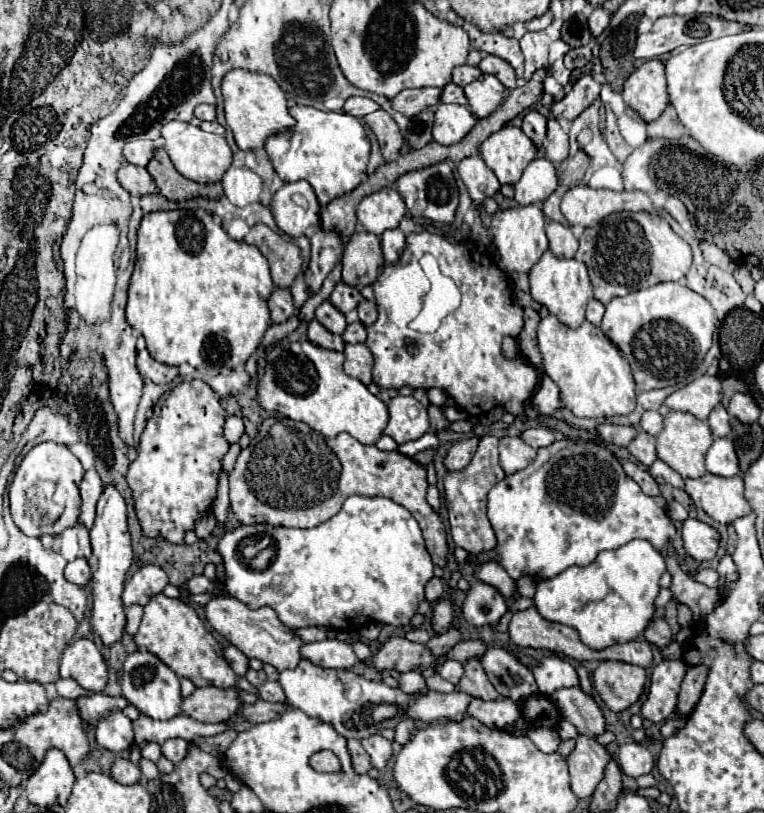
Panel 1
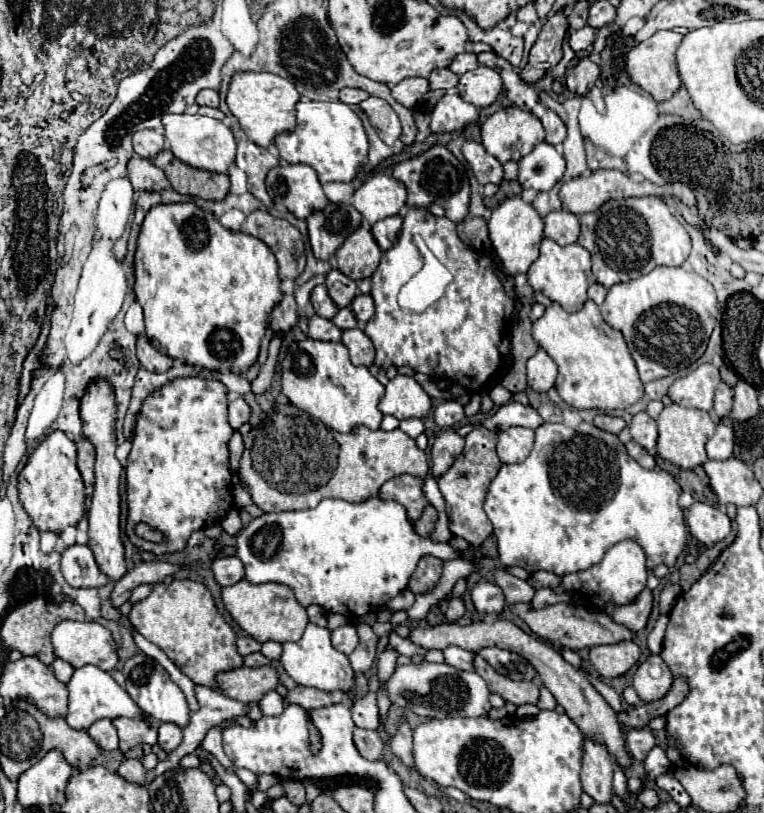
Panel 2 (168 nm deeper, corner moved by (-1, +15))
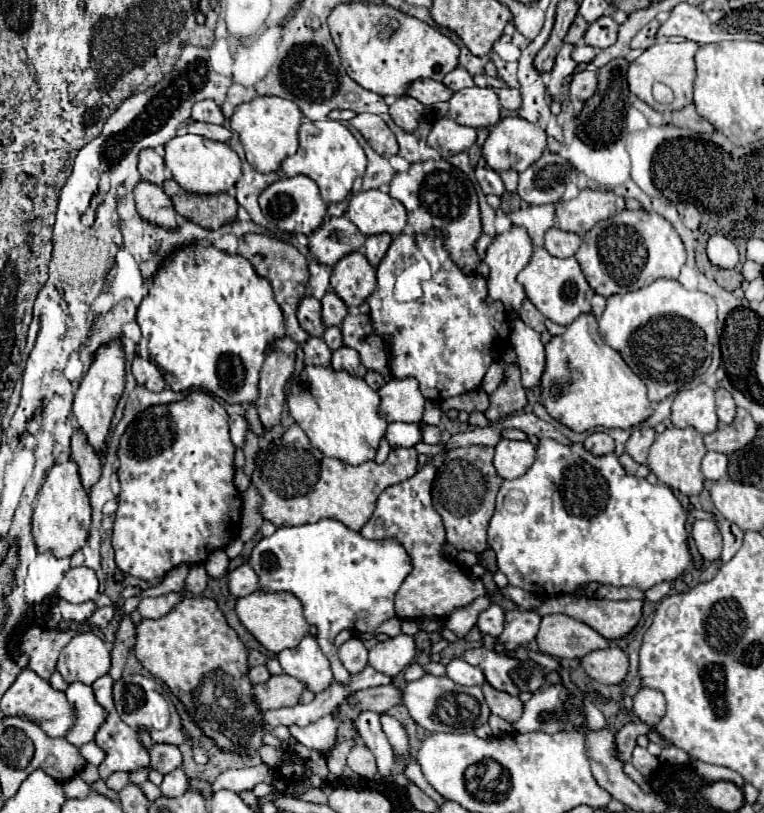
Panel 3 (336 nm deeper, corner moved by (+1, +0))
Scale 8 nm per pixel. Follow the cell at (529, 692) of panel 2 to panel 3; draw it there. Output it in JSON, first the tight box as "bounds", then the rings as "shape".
{"bounds":[482,683,524,723],"shape":[[[484,683],[482,691],[484,691],[486,703],[488,703],[488,707],[490,707],[490,711],[494,715],[514,723],[524,713],[524,703],[518,697],[512,697],[508,693],[502,693],[502,691],[496,691],[490,683]]]}

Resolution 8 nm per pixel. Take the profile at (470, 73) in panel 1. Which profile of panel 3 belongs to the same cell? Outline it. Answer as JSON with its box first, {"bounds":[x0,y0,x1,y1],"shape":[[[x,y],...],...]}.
{"bounds":[444,67,474,91],"shape":[[[456,67],[454,71],[450,71],[446,77],[444,77],[444,85],[452,91],[460,91],[464,87],[472,87],[474,81],[472,81],[472,75],[468,71],[464,71],[464,67]]]}

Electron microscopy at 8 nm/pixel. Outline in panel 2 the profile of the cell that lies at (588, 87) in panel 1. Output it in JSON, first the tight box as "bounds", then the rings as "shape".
{"bounds":[566,58,600,96],"shape":[[[582,58],[576,68],[572,70],[572,74],[568,74],[566,78],[566,88],[572,92],[572,94],[578,94],[578,96],[584,96],[592,90],[594,82],[598,80],[600,76],[600,68],[598,64],[594,64],[590,58]]]}

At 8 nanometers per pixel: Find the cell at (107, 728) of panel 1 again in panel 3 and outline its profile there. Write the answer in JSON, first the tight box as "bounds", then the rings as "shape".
{"bounds":[80,741,106,767],"shape":[[[92,741],[92,743],[86,743],[84,747],[80,747],[80,753],[82,753],[84,759],[86,759],[90,765],[94,765],[94,767],[98,767],[98,765],[106,759],[104,749],[98,747],[94,741]]]}

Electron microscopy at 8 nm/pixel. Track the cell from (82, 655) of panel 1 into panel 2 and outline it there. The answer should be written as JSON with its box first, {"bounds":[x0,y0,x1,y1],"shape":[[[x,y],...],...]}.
{"bounds":[52,620,118,672],"shape":[[[64,620],[52,632],[54,654],[74,668],[94,664],[106,672],[118,662],[112,632],[98,622]]]}

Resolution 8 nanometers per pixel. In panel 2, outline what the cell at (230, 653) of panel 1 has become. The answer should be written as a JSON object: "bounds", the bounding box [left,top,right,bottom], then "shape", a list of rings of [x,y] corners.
{"bounds":[238,636,260,656],"shape":[[[240,636],[240,638],[238,638],[238,652],[240,652],[242,656],[248,656],[248,654],[258,652],[258,650],[260,650],[260,642],[254,640],[252,636]]]}

